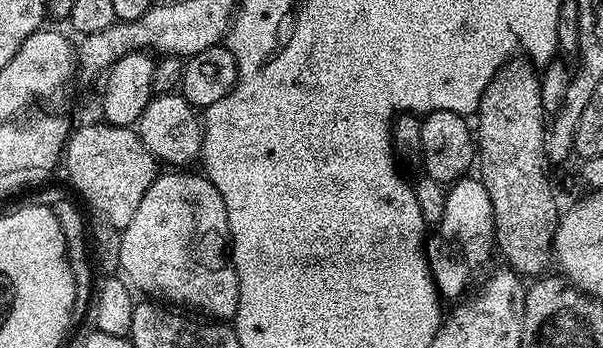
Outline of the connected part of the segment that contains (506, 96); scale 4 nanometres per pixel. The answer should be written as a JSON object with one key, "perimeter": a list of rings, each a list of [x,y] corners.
{"perimeter":[[[512,57],[493,76],[491,83],[479,101],[477,117],[477,150],[481,157],[477,162],[477,174],[483,183],[485,192],[493,204],[495,217],[494,245],[503,253],[508,267],[520,276],[539,276],[553,262],[555,230],[561,217],[560,207],[555,207],[555,194],[551,191],[551,182],[547,179],[549,163],[547,160],[546,140],[549,122],[541,102],[540,75],[530,61],[522,57]]]}

